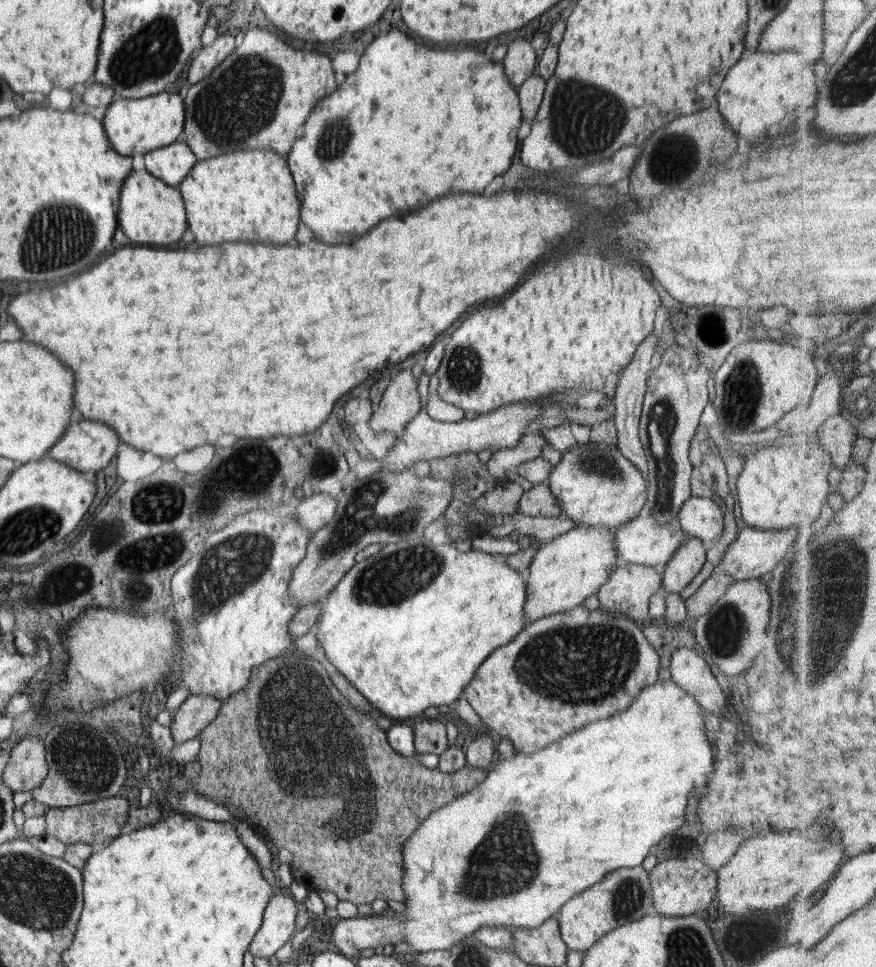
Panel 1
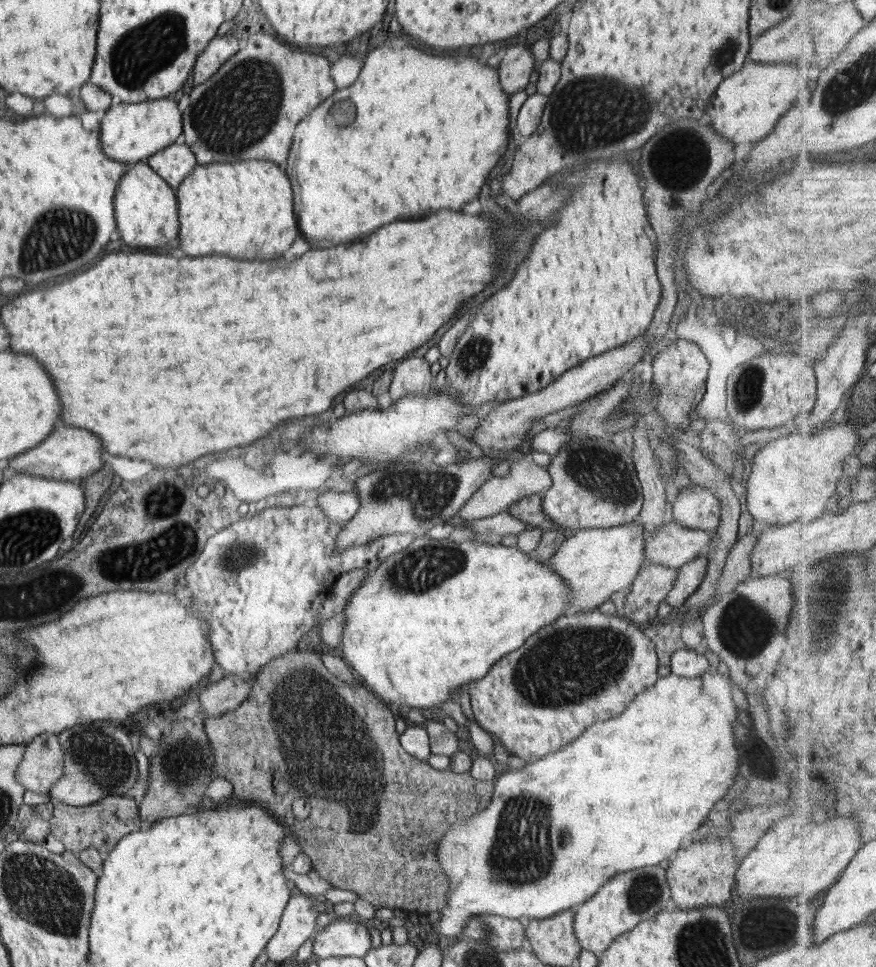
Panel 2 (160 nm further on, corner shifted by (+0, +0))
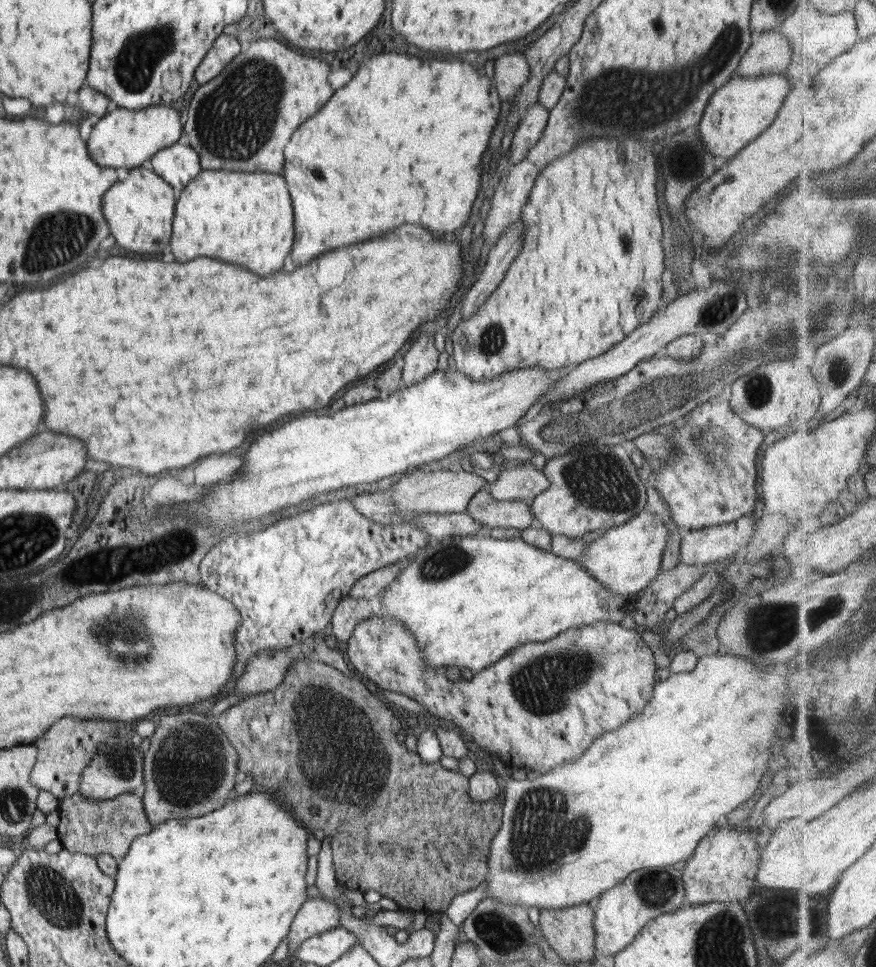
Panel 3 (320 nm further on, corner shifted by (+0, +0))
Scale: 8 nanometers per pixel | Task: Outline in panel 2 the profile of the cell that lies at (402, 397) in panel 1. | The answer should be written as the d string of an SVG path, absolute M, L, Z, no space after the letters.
M414 356L402 361L395 368L389 388L392 403L412 393L428 393L432 390L430 365L424 357Z

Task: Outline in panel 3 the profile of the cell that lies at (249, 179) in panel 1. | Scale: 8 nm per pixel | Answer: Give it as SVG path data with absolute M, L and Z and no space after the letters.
M201 169L177 199L169 244L178 262L214 256L266 276L283 268L294 234L292 200L282 174Z

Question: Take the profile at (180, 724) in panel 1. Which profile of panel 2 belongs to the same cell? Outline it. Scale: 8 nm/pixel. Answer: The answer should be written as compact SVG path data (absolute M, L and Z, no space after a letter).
M226 676L218 682L199 689L197 699L203 710L200 720L204 721L206 717L217 717L240 707L246 697L250 697L254 680L255 676L247 682L236 676Z

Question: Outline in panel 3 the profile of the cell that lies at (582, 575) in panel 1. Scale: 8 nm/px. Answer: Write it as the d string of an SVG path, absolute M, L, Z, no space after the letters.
M642 511L624 524L608 529L602 537L592 541L576 562L611 591L627 597L634 596L655 580L661 571L668 535L667 524L660 516Z

